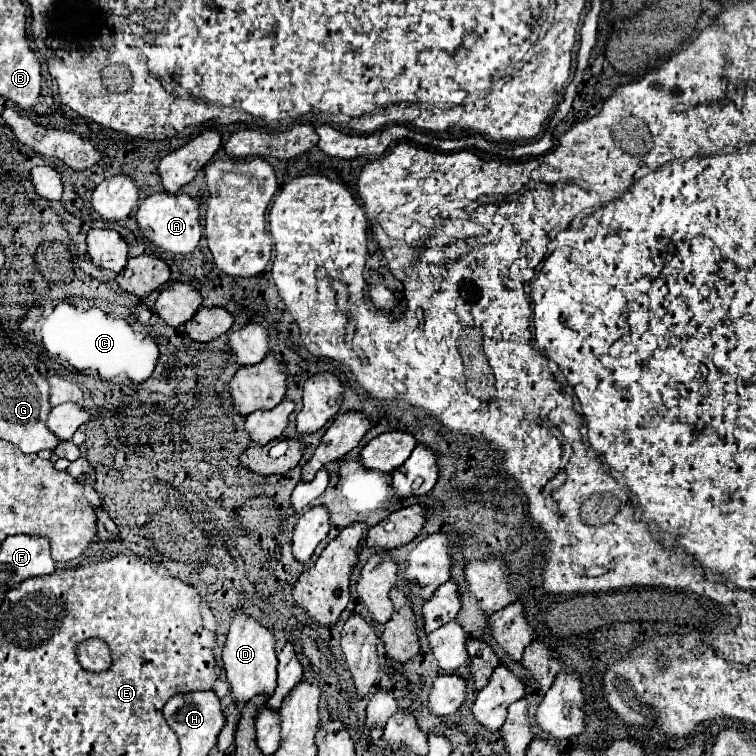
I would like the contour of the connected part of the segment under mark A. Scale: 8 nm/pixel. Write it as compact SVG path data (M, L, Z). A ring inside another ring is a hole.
M153 194L147 196L139 210L137 210L137 226L141 230L141 234L153 242L155 246L159 246L161 250L167 250L171 254L179 254L179 256L187 256L191 254L199 240L201 240L201 226L199 226L199 204L197 200L193 200L187 194Z

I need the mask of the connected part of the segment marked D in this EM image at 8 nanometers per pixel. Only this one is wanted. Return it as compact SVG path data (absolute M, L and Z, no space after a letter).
M237 616L229 628L227 642L223 646L223 668L231 684L231 698L235 704L247 704L259 694L263 694L267 700L277 684L277 654L273 634L249 616Z

